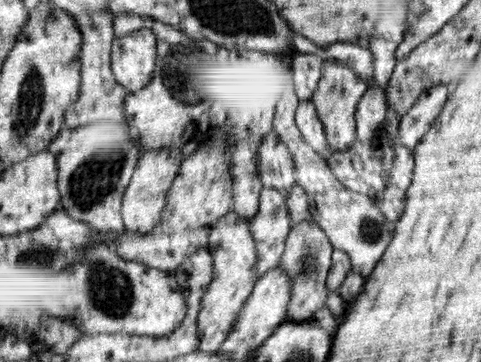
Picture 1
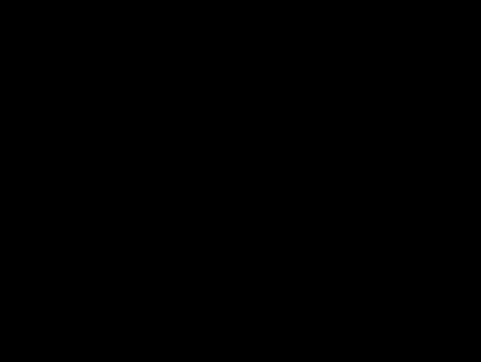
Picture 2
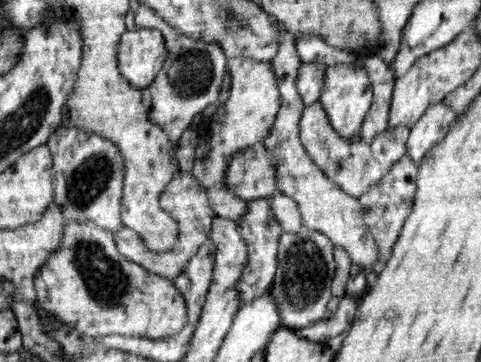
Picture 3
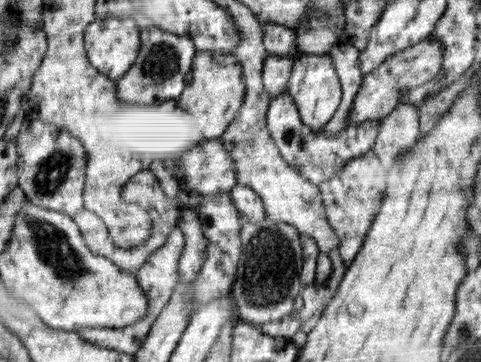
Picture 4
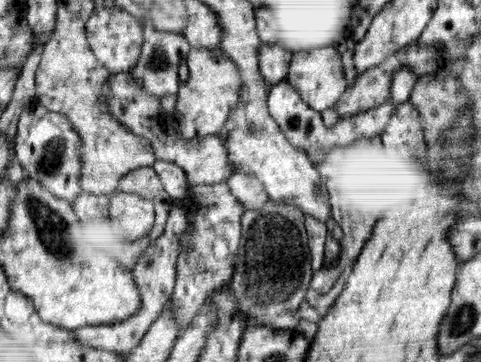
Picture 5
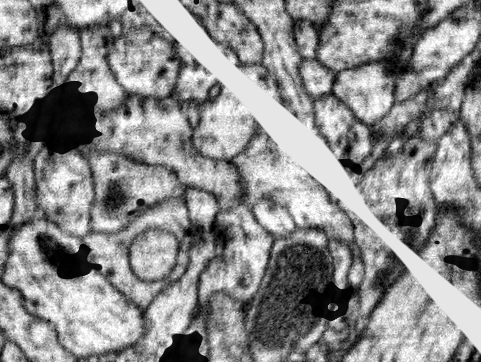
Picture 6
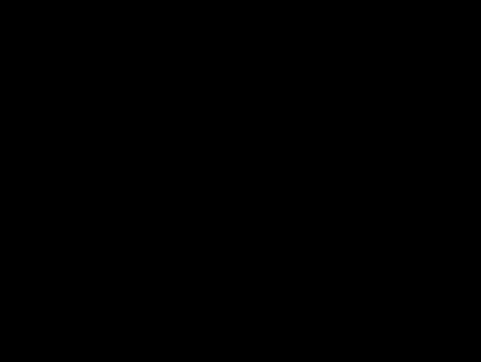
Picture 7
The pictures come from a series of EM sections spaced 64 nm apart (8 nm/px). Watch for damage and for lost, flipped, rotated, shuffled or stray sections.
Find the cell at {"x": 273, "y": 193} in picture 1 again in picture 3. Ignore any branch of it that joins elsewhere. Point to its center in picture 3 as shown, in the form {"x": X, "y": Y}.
{"x": 260, "y": 230}

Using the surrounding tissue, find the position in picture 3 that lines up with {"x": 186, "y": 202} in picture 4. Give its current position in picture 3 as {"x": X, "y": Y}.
{"x": 219, "y": 210}

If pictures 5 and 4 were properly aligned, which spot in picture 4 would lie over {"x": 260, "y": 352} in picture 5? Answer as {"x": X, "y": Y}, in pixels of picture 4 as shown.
{"x": 251, "y": 359}

